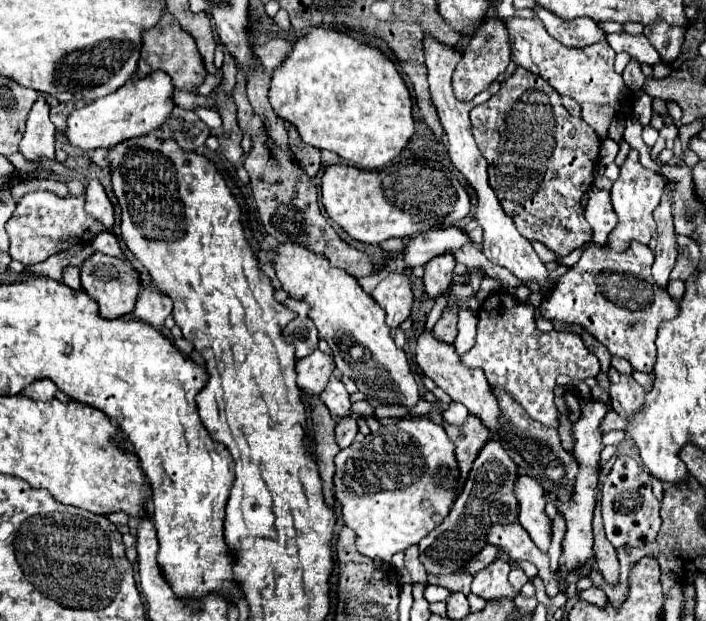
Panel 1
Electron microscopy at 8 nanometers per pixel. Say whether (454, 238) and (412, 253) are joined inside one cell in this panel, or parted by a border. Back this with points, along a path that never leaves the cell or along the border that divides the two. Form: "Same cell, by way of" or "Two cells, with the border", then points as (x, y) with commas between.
Same cell, by way of (432, 245)

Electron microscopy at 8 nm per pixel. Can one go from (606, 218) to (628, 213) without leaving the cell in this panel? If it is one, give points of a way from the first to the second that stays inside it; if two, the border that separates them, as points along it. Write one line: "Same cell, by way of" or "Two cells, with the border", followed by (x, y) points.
Two cells, with the border (606, 245), (609, 234), (613, 231), (613, 228), (616, 228), (616, 225), (618, 224), (618, 216), (611, 202), (610, 191)

